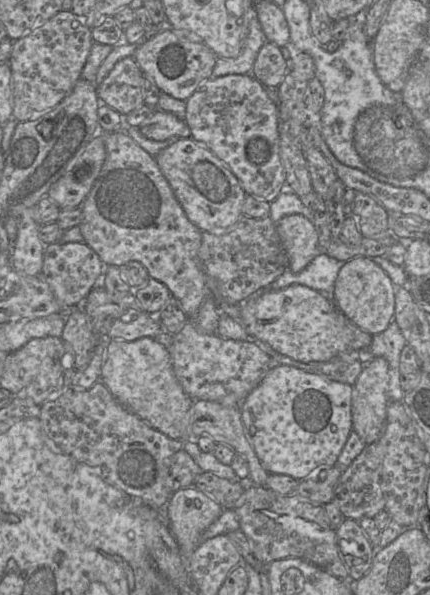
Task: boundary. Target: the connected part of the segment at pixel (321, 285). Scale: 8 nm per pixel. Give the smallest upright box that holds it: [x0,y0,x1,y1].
[265,252,344,299]

